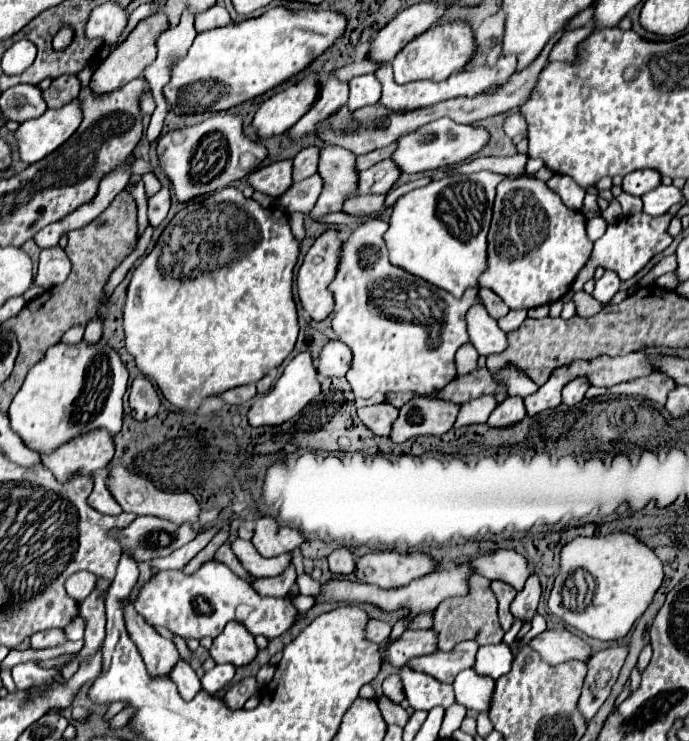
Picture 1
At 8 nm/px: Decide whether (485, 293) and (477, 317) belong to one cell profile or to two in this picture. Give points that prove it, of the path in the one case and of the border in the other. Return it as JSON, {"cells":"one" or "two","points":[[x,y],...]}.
{"cells":"two","points":[[478,298],[484,303],[490,316],[497,321]]}

